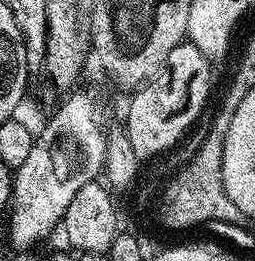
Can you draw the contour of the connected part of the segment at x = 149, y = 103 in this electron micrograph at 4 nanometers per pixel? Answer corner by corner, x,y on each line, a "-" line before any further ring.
183,40
168,52
168,60
164,60
160,69
131,93
134,95
126,110
124,132
128,136
128,144
132,144
132,152
136,152
140,160
154,158
172,149
201,116
206,97
210,94
210,66
211,59
206,58
200,48

